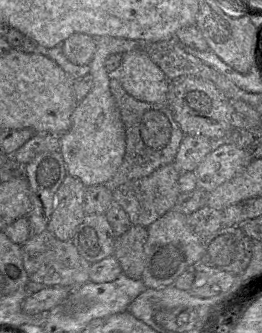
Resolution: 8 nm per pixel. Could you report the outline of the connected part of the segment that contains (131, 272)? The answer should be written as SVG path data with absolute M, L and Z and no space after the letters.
M132 224L125 233L115 239L113 256L118 260L122 272L131 279L139 280L142 277L147 238L147 227Z

